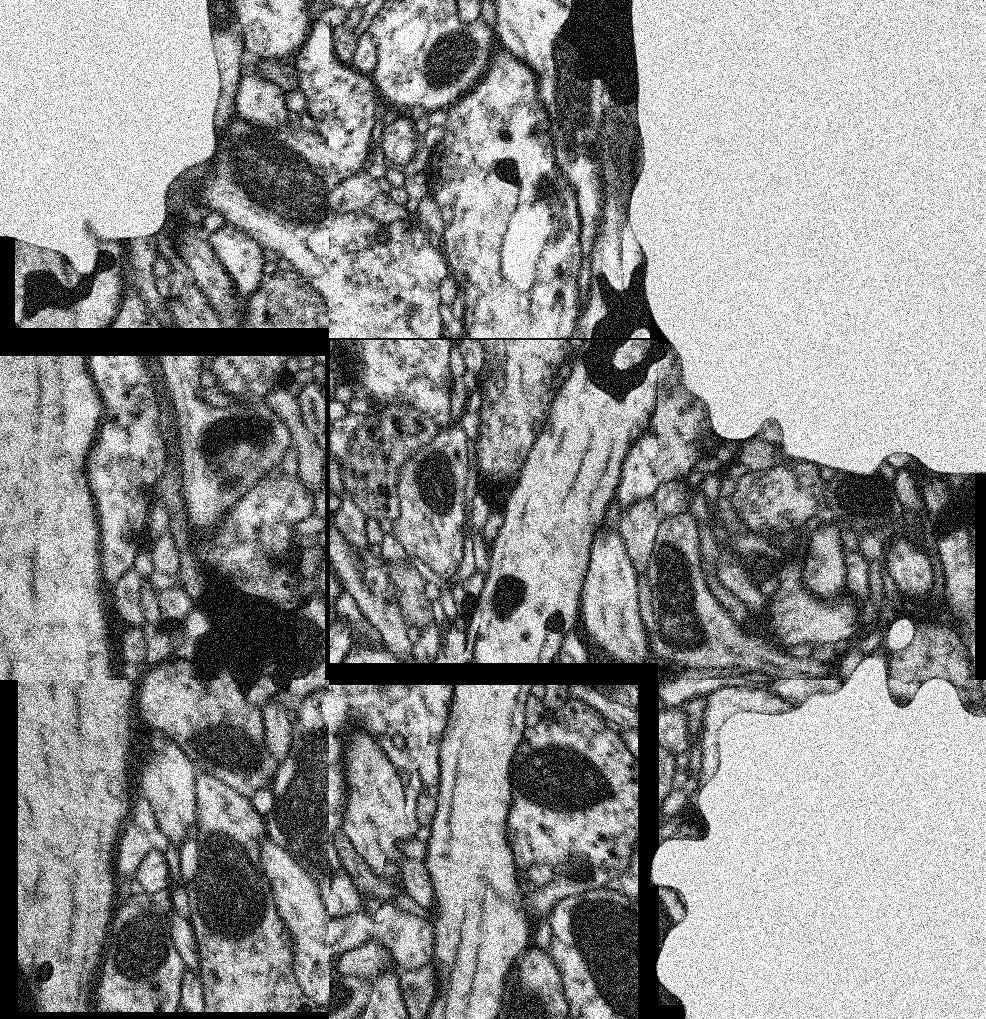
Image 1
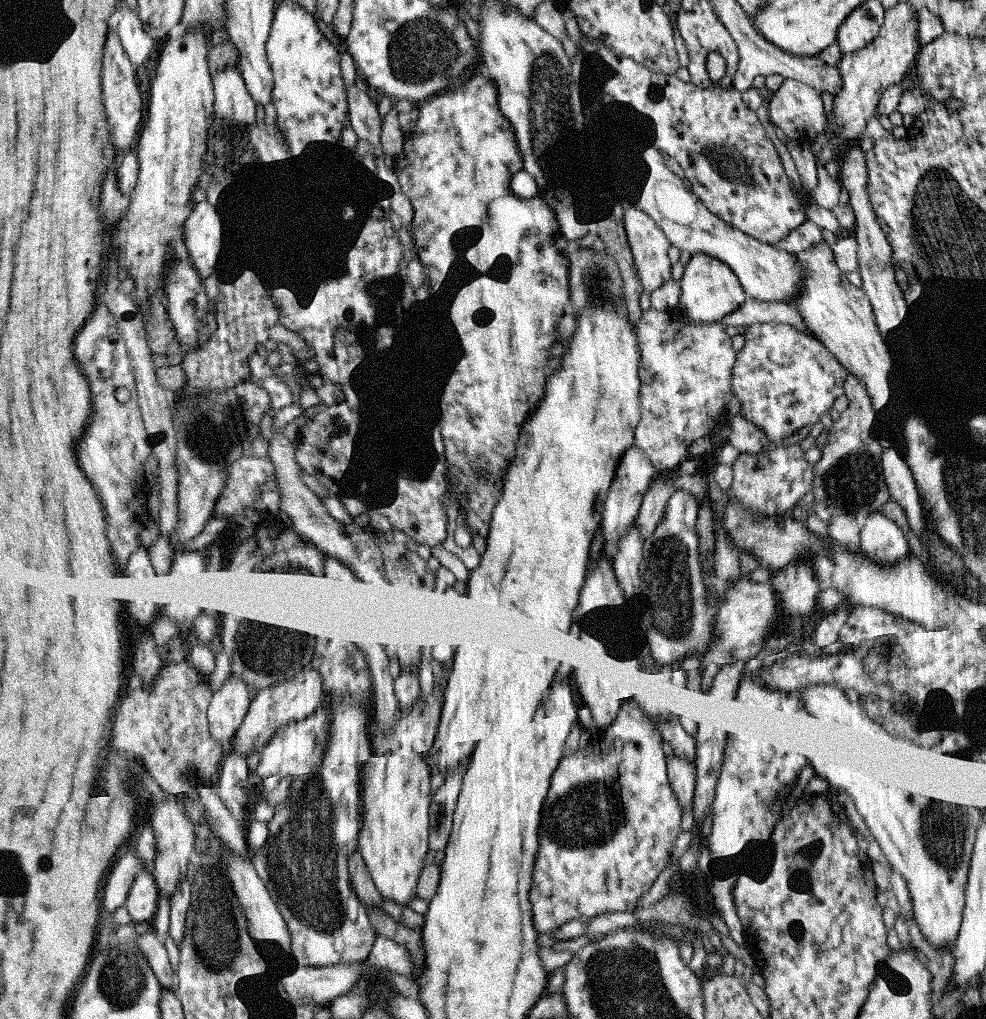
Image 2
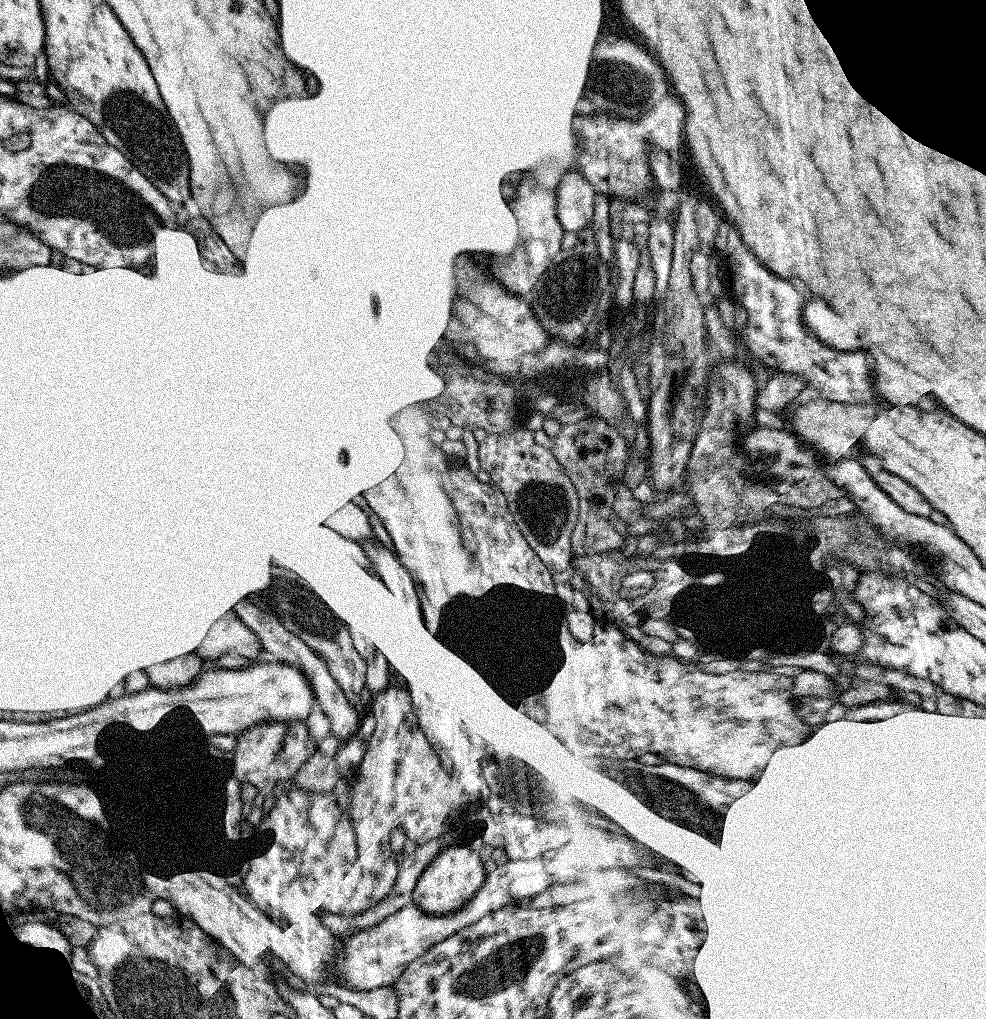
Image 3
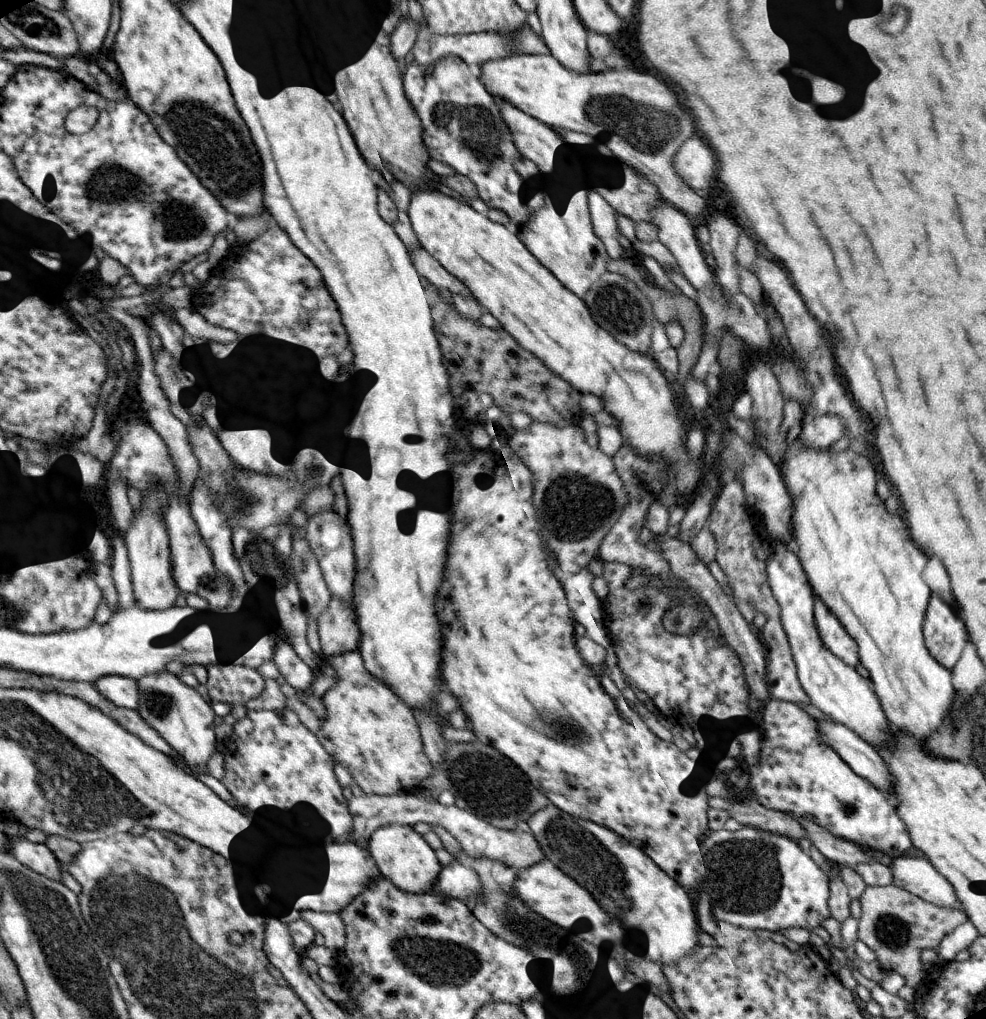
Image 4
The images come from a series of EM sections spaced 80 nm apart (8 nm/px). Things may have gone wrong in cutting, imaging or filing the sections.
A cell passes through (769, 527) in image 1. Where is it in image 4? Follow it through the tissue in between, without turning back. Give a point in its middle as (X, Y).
(238, 684)

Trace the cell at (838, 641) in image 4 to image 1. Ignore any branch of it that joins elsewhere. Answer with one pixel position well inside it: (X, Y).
(242, 254)

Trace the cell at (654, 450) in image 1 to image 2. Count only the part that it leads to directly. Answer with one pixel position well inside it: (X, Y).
(634, 477)

